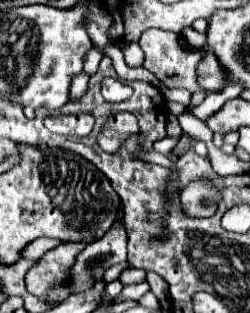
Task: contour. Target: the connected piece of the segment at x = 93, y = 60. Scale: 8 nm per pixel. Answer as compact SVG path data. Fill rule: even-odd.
M97 49L87 51L87 55L85 55L85 59L83 59L83 69L85 69L89 75L97 73L97 67L99 67L101 57L103 57L103 53L101 53L101 51L97 51Z

